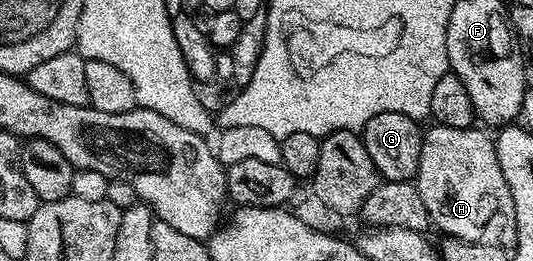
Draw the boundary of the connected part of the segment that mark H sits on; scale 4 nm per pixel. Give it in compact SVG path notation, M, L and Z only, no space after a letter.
M433 125L430 131L424 132L419 153L419 169L415 176L415 186L419 197L423 197L423 205L427 205L427 213L432 226L438 227L442 236L451 239L462 239L468 243L476 243L486 238L485 230L496 219L508 220L513 213L513 198L507 185L507 177L503 177L503 169L499 165L497 145L483 132L473 127L455 129Z

